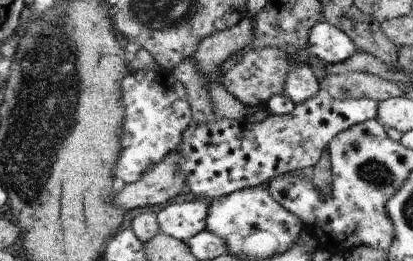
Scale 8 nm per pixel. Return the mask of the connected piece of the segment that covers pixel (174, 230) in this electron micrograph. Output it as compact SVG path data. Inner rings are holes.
M200 198L162 208L157 213L161 232L188 244L198 233L206 231L206 208L208 206Z

